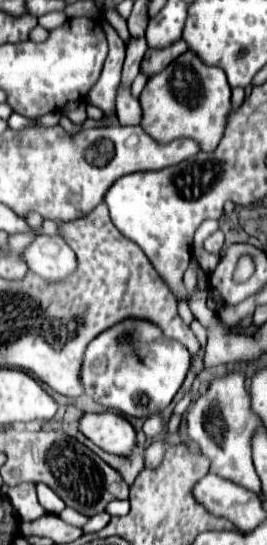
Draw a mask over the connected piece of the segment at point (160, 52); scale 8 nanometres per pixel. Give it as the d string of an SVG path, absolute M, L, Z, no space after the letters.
M182 38L166 48L148 48L144 62L142 62L142 72L146 72L148 76L154 76L186 50L188 50L188 44Z

